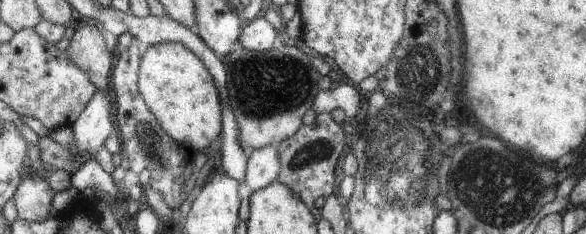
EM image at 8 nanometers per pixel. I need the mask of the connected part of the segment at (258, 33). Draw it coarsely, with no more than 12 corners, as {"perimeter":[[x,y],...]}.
{"perimeter":[[264,17],[241,29],[242,48],[273,49],[281,35]]}

